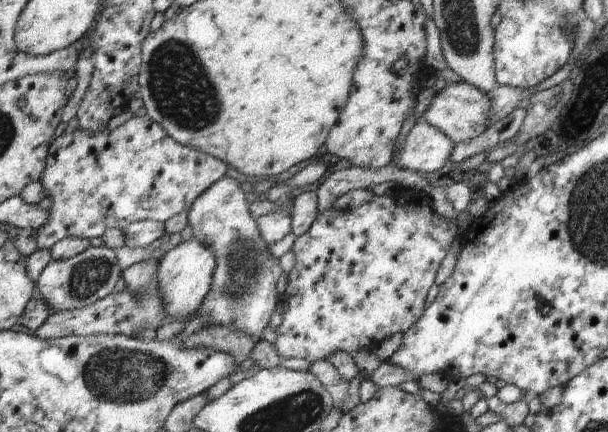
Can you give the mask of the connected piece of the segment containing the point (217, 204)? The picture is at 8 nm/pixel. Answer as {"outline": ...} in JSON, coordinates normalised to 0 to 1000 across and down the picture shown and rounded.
{"outline":[[[370,407],[329,449],[308,493],[317,549],[355,593],[345,676],[336,688],[322,729],[336,734],[336,762],[385,755],[388,764],[414,778],[421,796],[433,787],[433,764],[444,750],[444,731],[461,697],[454,657],[467,625],[428,546],[424,521],[408,491],[408,472],[413,468],[405,458],[396,424]]]}

